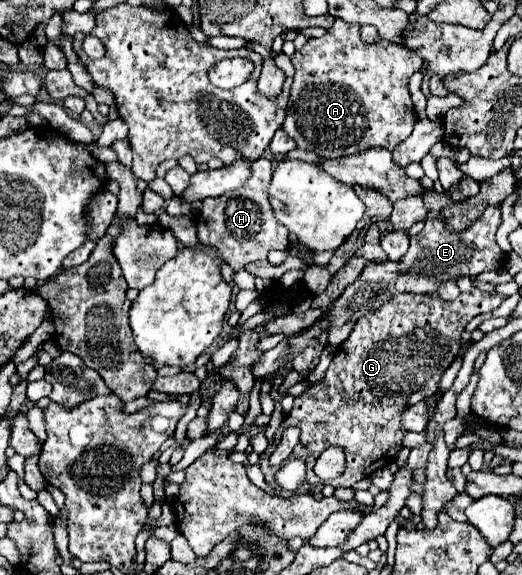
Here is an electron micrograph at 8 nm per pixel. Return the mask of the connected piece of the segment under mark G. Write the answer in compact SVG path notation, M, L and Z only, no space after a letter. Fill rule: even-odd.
M477 288L469 294L459 294L459 298L451 302L427 294L401 294L393 296L379 310L363 316L351 336L335 352L325 380L295 400L295 410L285 416L275 434L277 446L285 428L291 428L293 422L293 426L301 430L299 444L289 456L289 460L301 458L307 464L307 482L299 490L309 494L315 484L323 484L323 480L315 476L313 466L319 454L329 446L341 446L347 456L343 474L329 482L335 488L351 488L375 470L389 466L395 458L393 452L403 448L403 410L437 394L443 372L461 350L465 326L475 316L495 310L503 300L505 298L495 292L481 292Z

